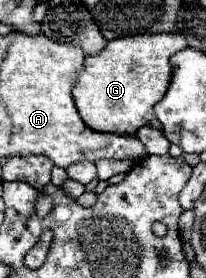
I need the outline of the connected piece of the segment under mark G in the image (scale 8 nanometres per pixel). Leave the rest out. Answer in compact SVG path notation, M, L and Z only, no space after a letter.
M147 33L109 41L99 55L85 57L85 69L73 89L81 119L95 131L135 133L143 125L161 127L155 121L153 107L169 89L173 77L171 55L185 49L181 33Z

